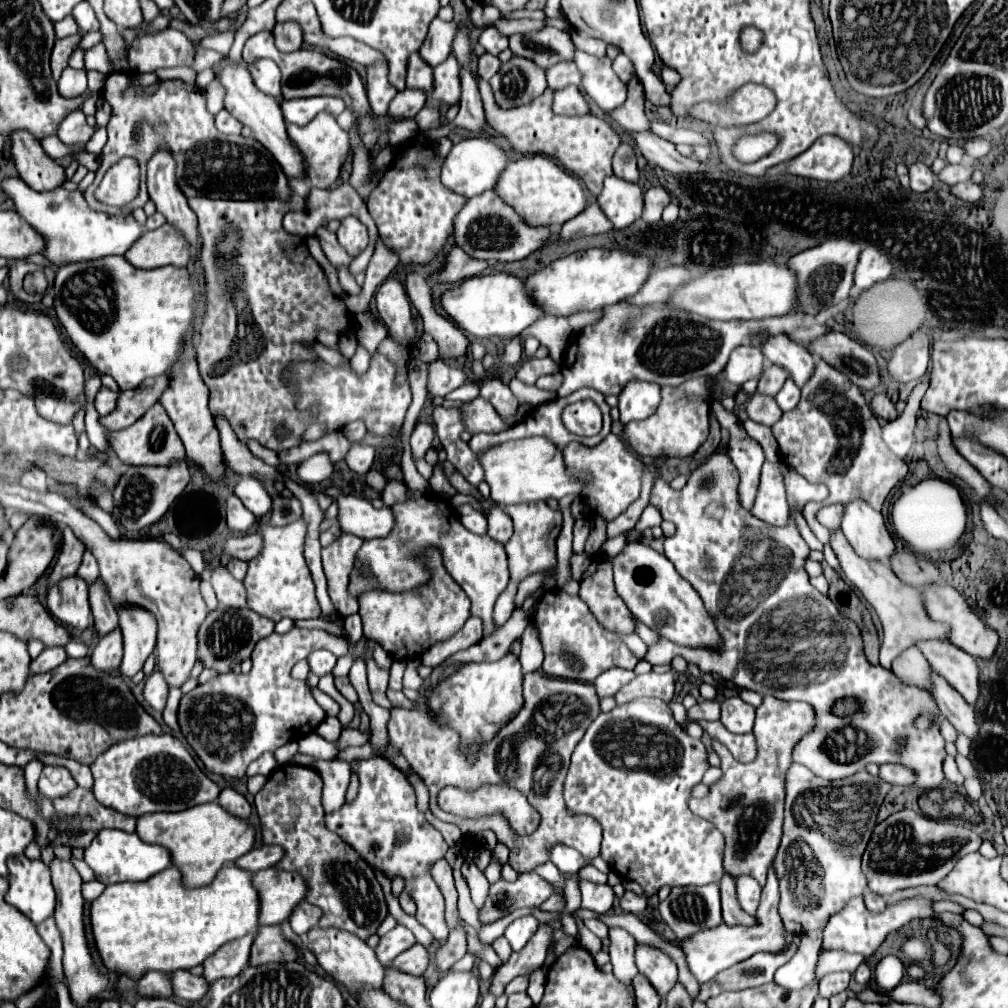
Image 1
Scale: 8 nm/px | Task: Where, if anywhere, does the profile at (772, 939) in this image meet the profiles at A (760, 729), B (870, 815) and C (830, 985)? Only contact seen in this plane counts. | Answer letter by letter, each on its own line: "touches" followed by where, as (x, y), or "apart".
A: touches (766, 874)
B: touches (779, 894)
C: apart

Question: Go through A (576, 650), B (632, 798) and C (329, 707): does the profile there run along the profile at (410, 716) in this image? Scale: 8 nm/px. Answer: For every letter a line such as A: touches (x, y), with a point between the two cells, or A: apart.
A: touches (564, 678)
B: touches (563, 790)
C: apart

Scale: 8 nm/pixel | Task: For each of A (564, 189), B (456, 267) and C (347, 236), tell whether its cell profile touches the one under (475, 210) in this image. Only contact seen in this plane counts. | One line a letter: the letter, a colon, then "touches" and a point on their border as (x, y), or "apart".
A: touches (519, 213)
B: touches (473, 257)
C: apart

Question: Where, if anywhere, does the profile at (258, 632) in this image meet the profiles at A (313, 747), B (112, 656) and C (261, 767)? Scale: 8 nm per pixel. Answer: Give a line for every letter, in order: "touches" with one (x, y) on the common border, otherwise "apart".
A: apart
B: apart
C: apart

